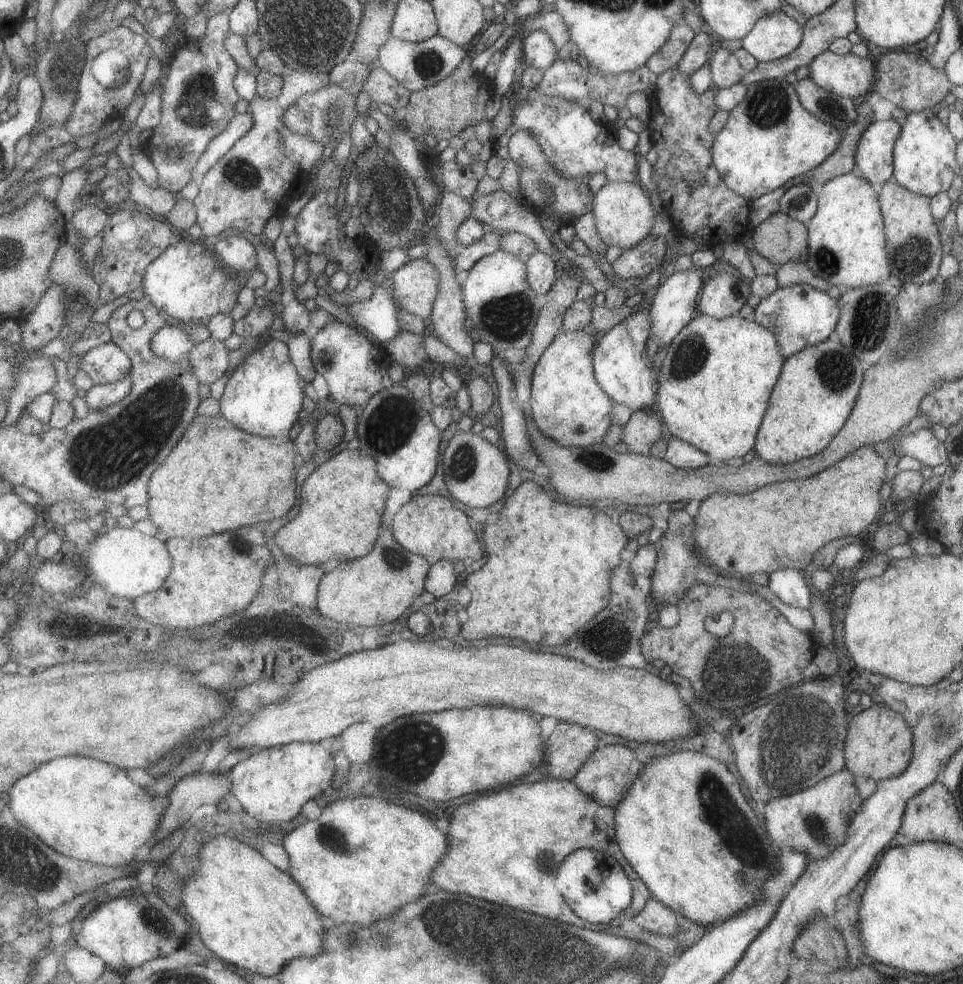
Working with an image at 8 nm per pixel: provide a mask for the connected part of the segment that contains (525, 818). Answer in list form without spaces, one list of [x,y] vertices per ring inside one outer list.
[[[537,776],[501,788],[493,794],[487,793],[477,798],[475,802],[457,808],[455,816],[453,814],[450,816],[449,820],[453,826],[453,830],[447,833],[451,842],[450,851],[434,870],[434,889],[441,888],[452,893],[465,893],[478,899],[491,900],[497,904],[525,910],[525,912],[569,922],[581,928],[591,928],[589,922],[581,920],[581,917],[573,912],[556,885],[557,873],[565,857],[579,849],[591,849],[612,856],[629,877],[632,899],[627,916],[629,914],[631,917],[635,916],[649,898],[652,898],[652,892],[649,892],[648,885],[640,879],[629,861],[625,860],[616,843],[615,814],[615,808],[600,805],[582,788],[579,788],[575,781],[567,779]]]

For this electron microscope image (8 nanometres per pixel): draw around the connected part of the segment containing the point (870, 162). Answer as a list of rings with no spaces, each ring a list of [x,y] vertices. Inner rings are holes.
[[[894,119],[873,121],[857,143],[855,172],[877,188],[892,175],[892,148],[901,127]]]

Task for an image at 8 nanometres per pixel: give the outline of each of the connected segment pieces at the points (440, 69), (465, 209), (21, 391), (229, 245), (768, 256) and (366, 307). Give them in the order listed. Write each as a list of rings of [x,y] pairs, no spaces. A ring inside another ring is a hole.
[[[440,34],[420,43],[404,41],[393,36],[380,48],[378,65],[395,76],[410,92],[414,90],[419,92],[419,90],[435,86],[450,77],[467,58],[466,51],[467,48],[455,44]]]
[[[444,191],[438,210],[438,234],[455,266],[456,256],[465,248],[459,240],[459,227],[472,217],[473,207],[467,198],[453,191]]]
[[[51,356],[27,359],[16,369],[16,387],[13,389],[8,413],[2,430],[14,427],[24,408],[40,394],[51,391],[57,382],[57,370]]]
[[[228,234],[216,243],[213,250],[235,274],[258,268],[256,248],[245,236]]]
[[[777,211],[753,228],[754,250],[773,266],[786,262],[805,263],[808,253],[806,225]]]
[[[375,285],[373,296],[348,306],[348,312],[356,325],[362,326],[382,345],[403,332],[396,304],[388,289]]]

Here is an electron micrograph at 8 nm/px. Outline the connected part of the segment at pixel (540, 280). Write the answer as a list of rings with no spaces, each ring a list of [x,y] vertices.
[[[541,250],[527,259],[528,281],[542,295],[552,290],[557,282],[557,264],[553,256]]]

